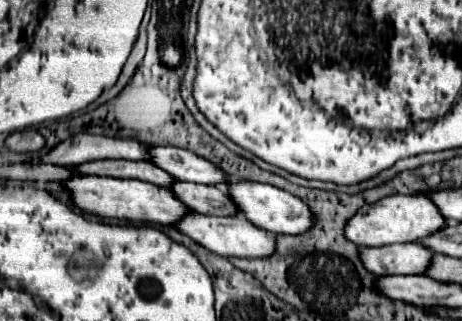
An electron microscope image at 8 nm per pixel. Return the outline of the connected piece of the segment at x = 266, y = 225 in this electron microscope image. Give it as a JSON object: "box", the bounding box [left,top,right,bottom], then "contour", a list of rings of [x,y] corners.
{"box":[227,180,313,234],"contour":[[[251,180],[227,182],[227,194],[231,194],[231,200],[235,202],[235,206],[239,206],[239,214],[247,216],[247,220],[261,230],[275,234],[303,234],[313,224],[313,216],[297,196],[281,188],[275,188],[271,184],[251,182]]]}

